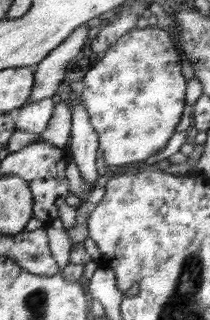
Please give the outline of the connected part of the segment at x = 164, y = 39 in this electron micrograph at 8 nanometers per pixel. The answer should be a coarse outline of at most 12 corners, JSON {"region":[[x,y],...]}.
{"region":[[125,33],[79,99],[108,166],[165,147],[185,109],[169,33]]}

